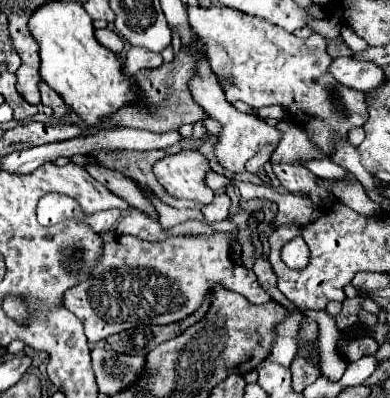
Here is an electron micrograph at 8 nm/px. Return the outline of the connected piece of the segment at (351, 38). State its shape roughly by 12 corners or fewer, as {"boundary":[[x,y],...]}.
{"boundary":[[350,27],[342,29],[342,37],[352,51],[368,49]]}

